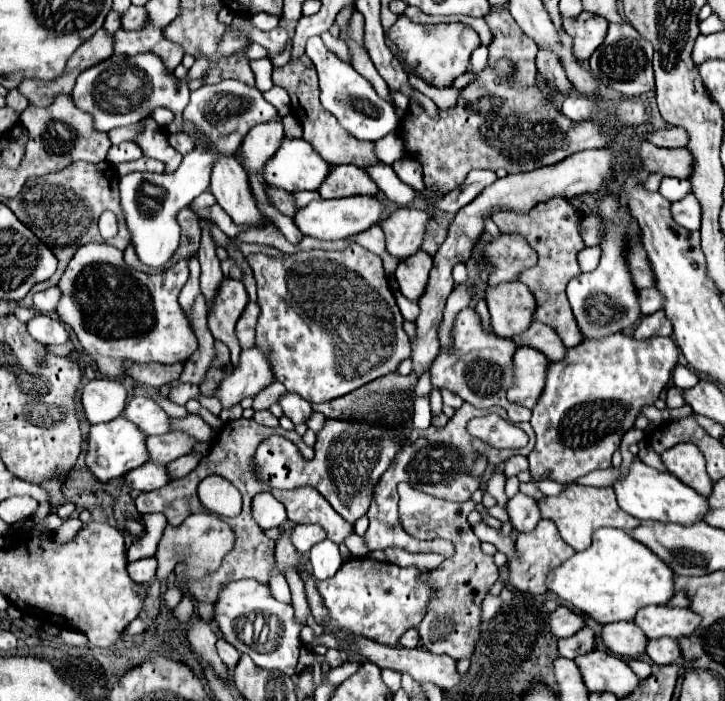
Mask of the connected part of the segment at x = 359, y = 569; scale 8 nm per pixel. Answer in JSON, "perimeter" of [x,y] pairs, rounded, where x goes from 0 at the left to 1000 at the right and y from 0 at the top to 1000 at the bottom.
{"perimeter":[[[495,795],[495,797],[484,797],[484,800],[473,803],[470,812],[465,815],[465,820],[459,820],[457,826],[434,829],[437,843],[446,854],[446,863],[451,866],[448,889],[440,889],[443,897],[448,903],[470,897],[479,903],[490,903],[490,906],[514,912],[528,920],[548,920],[550,909],[561,897],[575,894],[581,889],[581,883],[586,880],[586,869],[600,849],[597,840],[583,829],[583,820],[589,820],[589,815],[581,815],[575,809],[548,809],[542,803],[523,803],[523,800],[514,800],[506,795]]]}

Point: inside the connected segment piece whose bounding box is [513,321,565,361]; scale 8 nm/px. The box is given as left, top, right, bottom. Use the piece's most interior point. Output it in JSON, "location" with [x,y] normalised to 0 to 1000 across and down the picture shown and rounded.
{"location":[745,481]}

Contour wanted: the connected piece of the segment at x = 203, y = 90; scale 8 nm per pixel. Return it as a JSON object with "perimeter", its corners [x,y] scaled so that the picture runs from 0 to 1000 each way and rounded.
{"perimeter":[[[310,113],[299,121],[277,121],[274,127],[263,130],[263,144],[252,158],[252,167],[258,173],[266,173],[277,178],[280,190],[299,207],[302,218],[316,218],[321,221],[327,215],[327,207],[332,207],[332,195],[357,175],[371,175],[371,173],[385,173],[388,164],[385,158],[368,147],[354,124],[332,121],[330,116]]]}

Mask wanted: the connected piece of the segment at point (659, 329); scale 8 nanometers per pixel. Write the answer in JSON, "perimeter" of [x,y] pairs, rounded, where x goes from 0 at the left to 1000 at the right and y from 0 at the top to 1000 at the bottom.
{"perimeter":[[[914,444],[887,452],[881,466],[876,469],[879,484],[890,484],[890,481],[901,481],[901,478],[914,478],[914,481],[926,478],[926,464],[923,464],[923,455],[917,452]]]}

